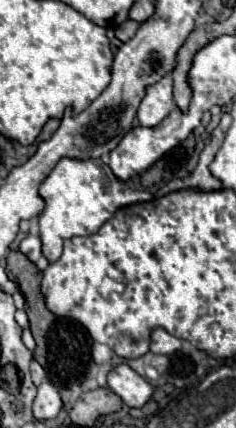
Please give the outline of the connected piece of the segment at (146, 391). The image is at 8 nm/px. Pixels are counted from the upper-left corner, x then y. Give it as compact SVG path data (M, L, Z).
M119 364L117 368L113 368L107 374L107 384L131 408L143 406L153 394L153 386L127 364Z

